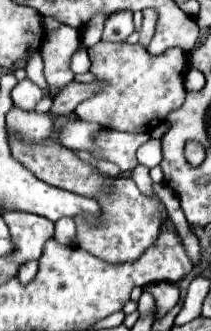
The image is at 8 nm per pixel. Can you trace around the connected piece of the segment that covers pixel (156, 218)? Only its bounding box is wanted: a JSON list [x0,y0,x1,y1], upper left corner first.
[75,177,165,263]

